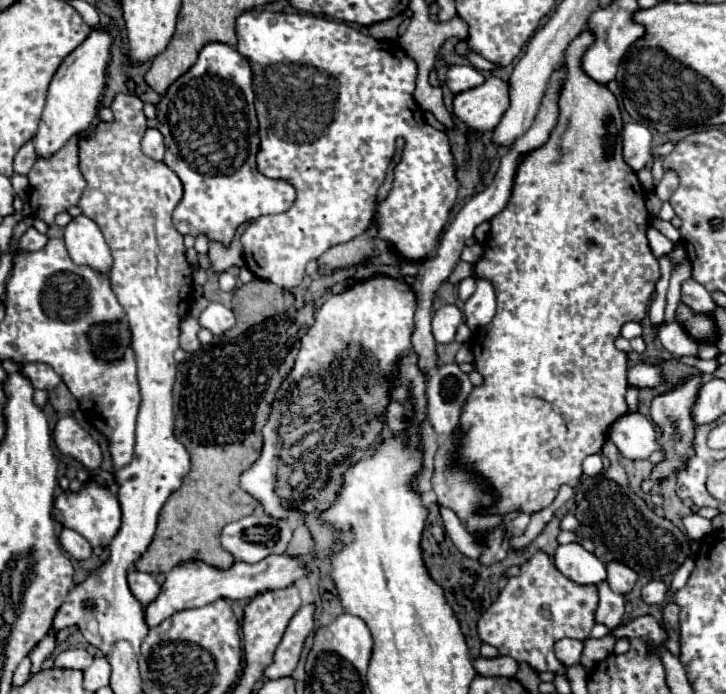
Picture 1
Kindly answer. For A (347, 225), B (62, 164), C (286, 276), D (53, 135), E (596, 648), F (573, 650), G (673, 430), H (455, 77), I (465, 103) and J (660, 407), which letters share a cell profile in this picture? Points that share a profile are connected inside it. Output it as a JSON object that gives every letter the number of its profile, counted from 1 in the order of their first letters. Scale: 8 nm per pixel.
{"A":1,"B":2,"C":1,"D":3,"E":4,"F":5,"G":6,"H":7,"I":8,"J":6}

